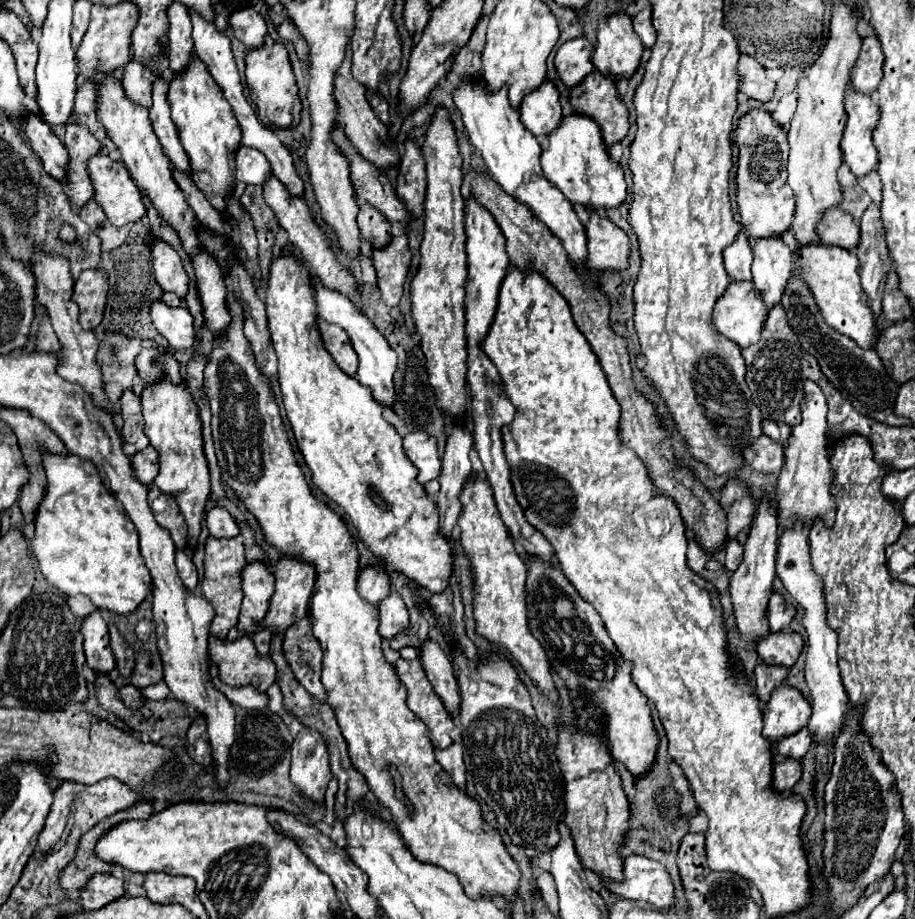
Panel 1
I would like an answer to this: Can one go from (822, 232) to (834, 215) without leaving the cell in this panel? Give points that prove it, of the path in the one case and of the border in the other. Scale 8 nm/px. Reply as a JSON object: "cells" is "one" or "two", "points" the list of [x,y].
{"cells":"one","points":[[825,223]]}

